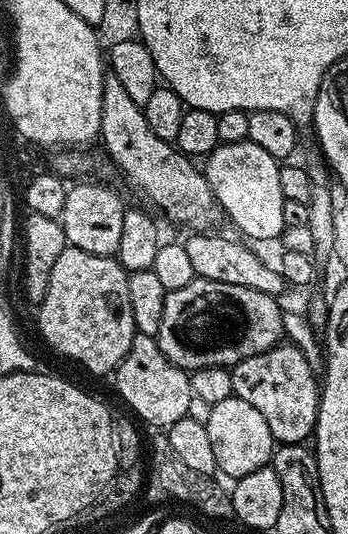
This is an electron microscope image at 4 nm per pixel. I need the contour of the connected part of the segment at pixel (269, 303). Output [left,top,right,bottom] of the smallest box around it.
[156,279,285,371]

